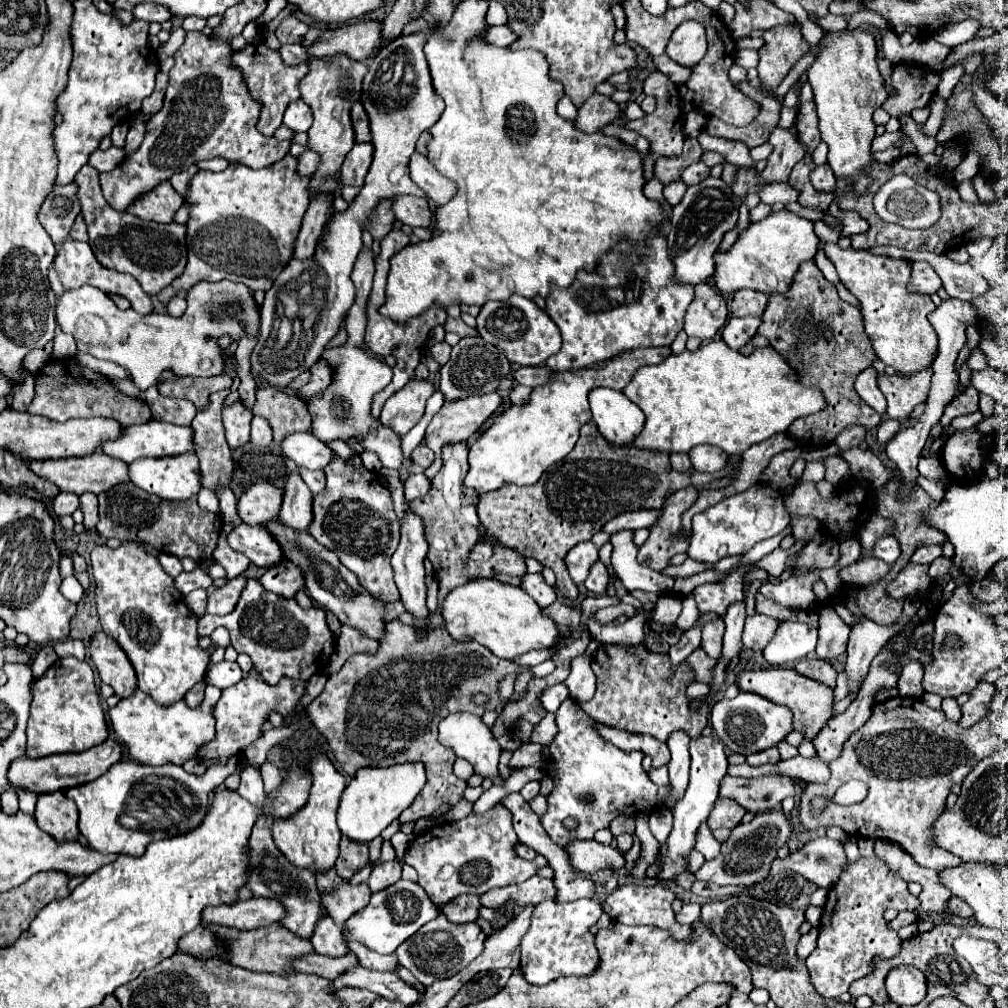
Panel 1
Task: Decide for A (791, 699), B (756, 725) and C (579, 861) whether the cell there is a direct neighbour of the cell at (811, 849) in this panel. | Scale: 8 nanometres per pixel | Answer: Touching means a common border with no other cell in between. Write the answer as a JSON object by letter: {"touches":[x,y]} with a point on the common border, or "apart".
{"A":"apart","B":"apart","C":"apart"}

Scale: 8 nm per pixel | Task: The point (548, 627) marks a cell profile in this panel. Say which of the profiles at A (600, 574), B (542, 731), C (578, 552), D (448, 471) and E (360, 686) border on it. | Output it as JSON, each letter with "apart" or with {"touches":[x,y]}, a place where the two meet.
{"A":"apart","B":"apart","C":"apart","D":{"touches":[461,585]},"E":{"touches":[471,640]}}

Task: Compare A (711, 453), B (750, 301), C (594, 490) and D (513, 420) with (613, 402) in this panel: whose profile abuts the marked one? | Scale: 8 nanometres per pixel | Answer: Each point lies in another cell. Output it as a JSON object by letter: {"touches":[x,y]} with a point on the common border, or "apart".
{"A":"apart","B":"apart","C":{"touches":[606,438]},"D":{"touches":[594,388]}}

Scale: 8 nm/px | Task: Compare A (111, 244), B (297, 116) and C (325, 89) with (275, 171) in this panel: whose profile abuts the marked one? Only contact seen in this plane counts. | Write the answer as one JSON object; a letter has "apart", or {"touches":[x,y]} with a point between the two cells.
{"A":{"touches":[186,261]},"B":"apart","C":{"touches":[308,188]}}

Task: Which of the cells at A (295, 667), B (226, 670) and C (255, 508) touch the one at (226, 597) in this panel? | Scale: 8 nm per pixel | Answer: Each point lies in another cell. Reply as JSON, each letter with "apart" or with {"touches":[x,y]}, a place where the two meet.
{"A":{"touches":[235,605]},"B":"apart","C":"apart"}

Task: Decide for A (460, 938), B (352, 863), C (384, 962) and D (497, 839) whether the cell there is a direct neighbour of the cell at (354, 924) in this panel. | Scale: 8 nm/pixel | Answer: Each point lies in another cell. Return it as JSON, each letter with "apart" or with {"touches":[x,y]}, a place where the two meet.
{"A":{"touches":[415,932]},"B":"apart","C":{"touches":[369,949]},"D":{"touches":[428,894]}}

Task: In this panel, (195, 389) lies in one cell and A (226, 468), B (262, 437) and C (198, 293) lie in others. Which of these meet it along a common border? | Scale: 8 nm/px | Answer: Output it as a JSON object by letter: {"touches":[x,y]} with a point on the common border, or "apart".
{"A":{"touches":[209,398]},"B":"apart","C":{"touches":[194,377]}}

